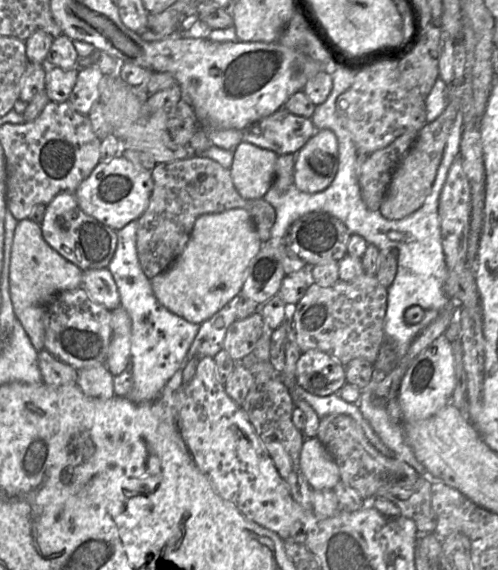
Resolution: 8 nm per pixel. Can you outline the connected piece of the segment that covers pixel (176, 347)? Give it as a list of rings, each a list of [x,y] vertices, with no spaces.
[[[134,220],[116,231],[117,246],[107,269],[117,286],[120,306],[127,311],[132,323],[130,350],[132,389],[127,399],[140,404],[152,402],[158,397],[166,383],[181,366],[199,331],[200,324],[181,318],[157,301],[150,280],[143,273],[138,259],[137,228],[138,221]]]

